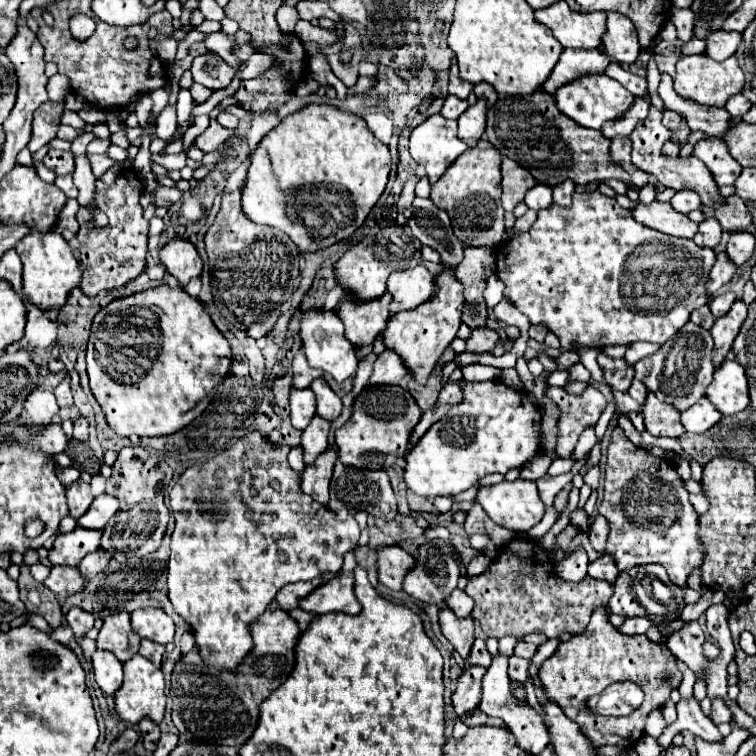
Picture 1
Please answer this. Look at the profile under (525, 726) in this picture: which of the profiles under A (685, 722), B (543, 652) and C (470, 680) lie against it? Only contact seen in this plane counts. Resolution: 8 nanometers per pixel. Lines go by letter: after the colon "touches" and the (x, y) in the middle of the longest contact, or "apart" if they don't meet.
A: apart
B: apart
C: touches (480, 688)

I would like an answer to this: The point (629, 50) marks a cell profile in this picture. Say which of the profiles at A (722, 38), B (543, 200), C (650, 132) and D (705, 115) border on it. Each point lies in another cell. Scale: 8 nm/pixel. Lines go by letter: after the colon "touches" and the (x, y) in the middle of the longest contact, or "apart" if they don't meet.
A: apart
B: apart
C: apart
D: apart

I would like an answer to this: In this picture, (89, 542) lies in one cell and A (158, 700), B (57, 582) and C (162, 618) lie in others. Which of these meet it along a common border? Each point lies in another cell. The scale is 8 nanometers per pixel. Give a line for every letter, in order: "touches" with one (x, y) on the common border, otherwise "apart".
A: apart
B: touches (65, 564)
C: apart

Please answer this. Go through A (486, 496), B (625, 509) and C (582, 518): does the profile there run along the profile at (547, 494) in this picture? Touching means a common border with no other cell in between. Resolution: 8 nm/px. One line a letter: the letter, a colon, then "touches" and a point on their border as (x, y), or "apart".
A: touches (539, 495)
B: apart
C: apart

